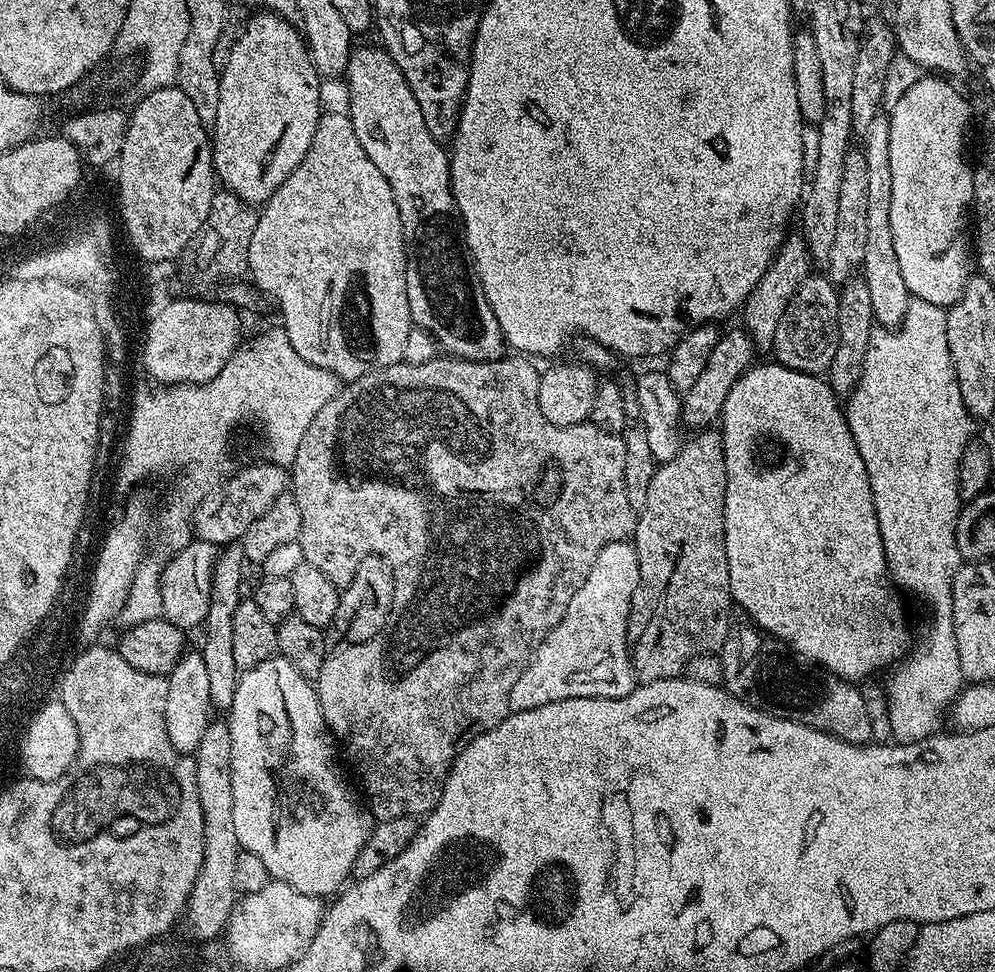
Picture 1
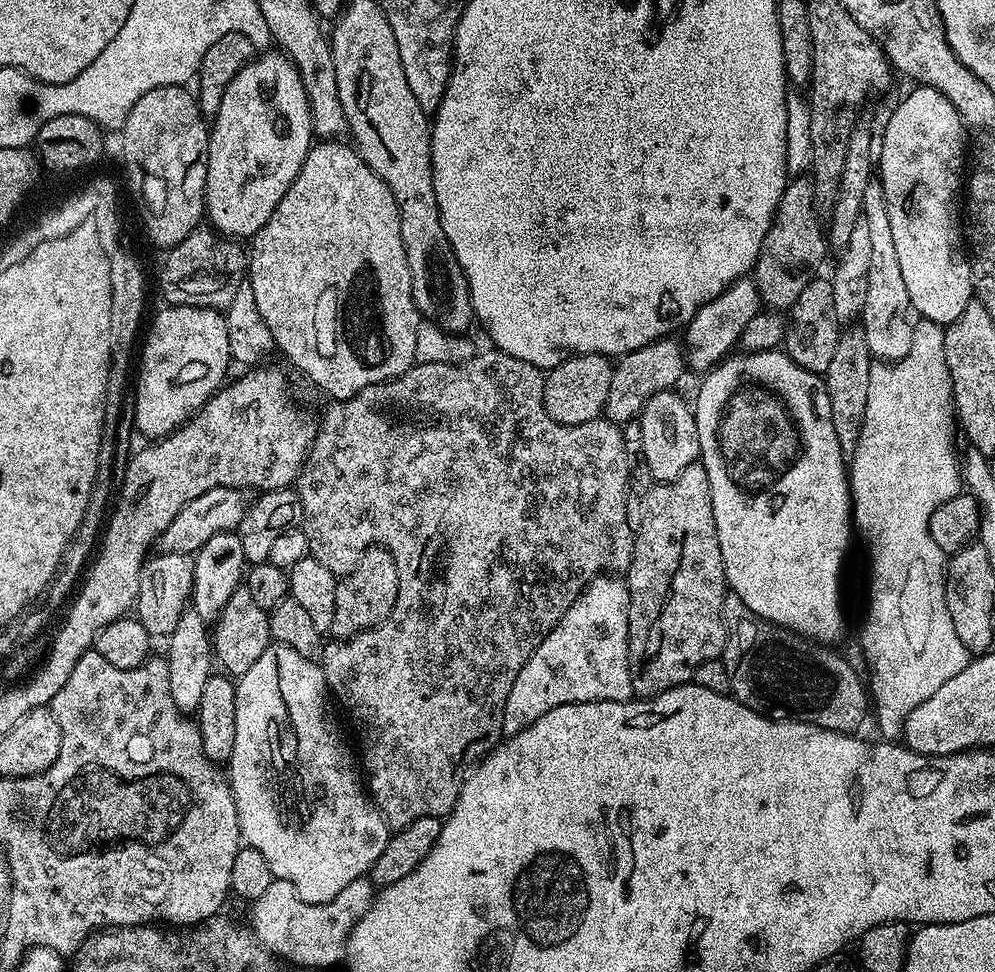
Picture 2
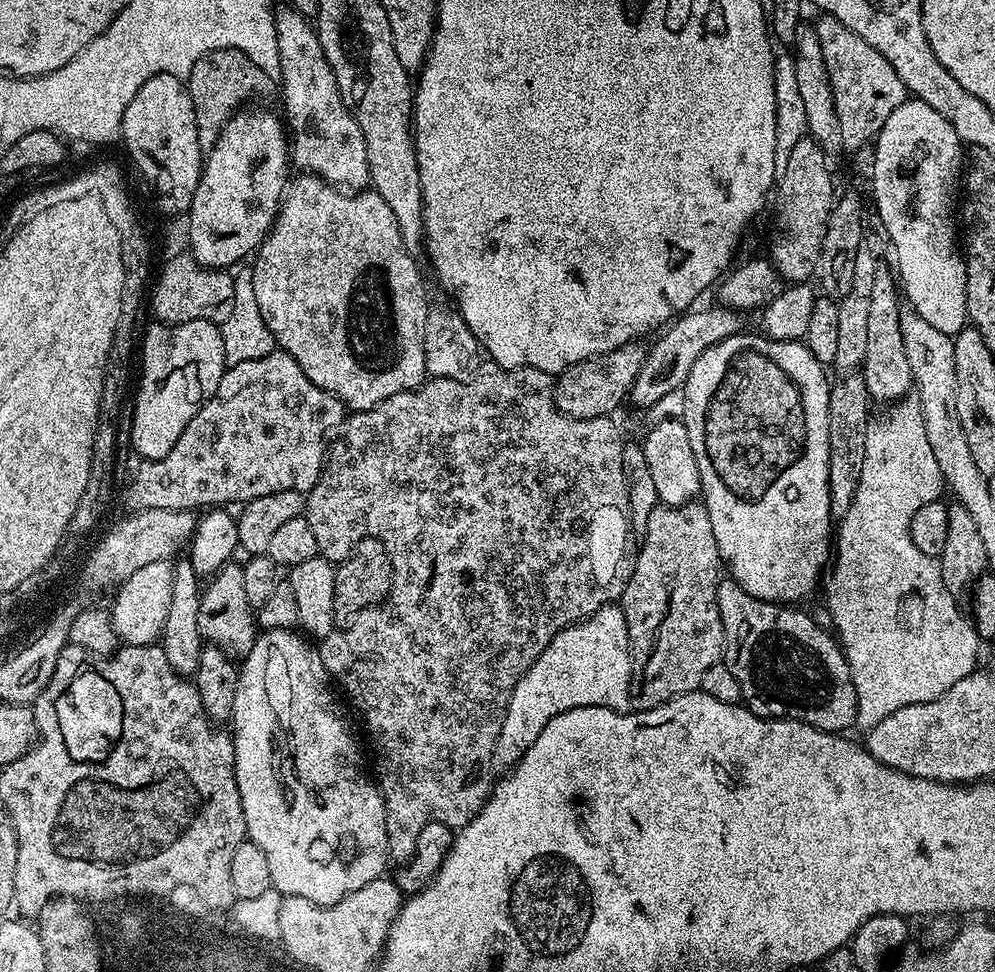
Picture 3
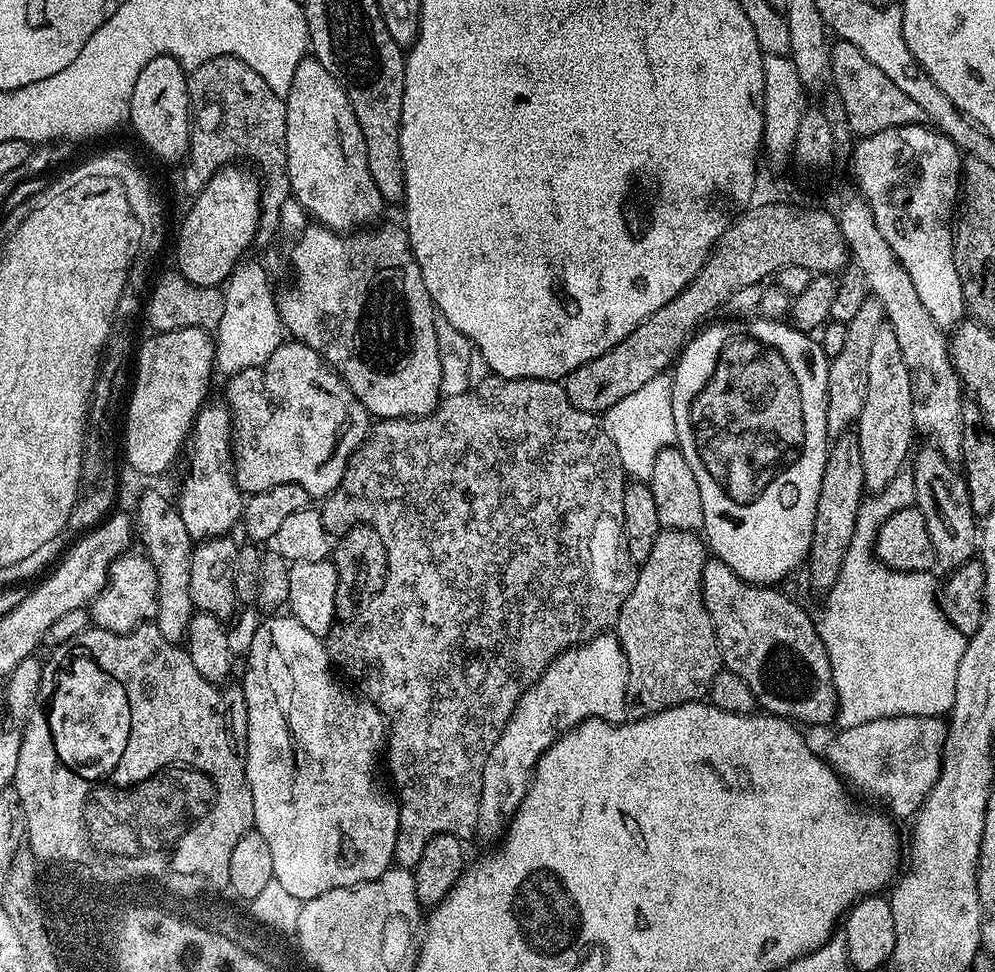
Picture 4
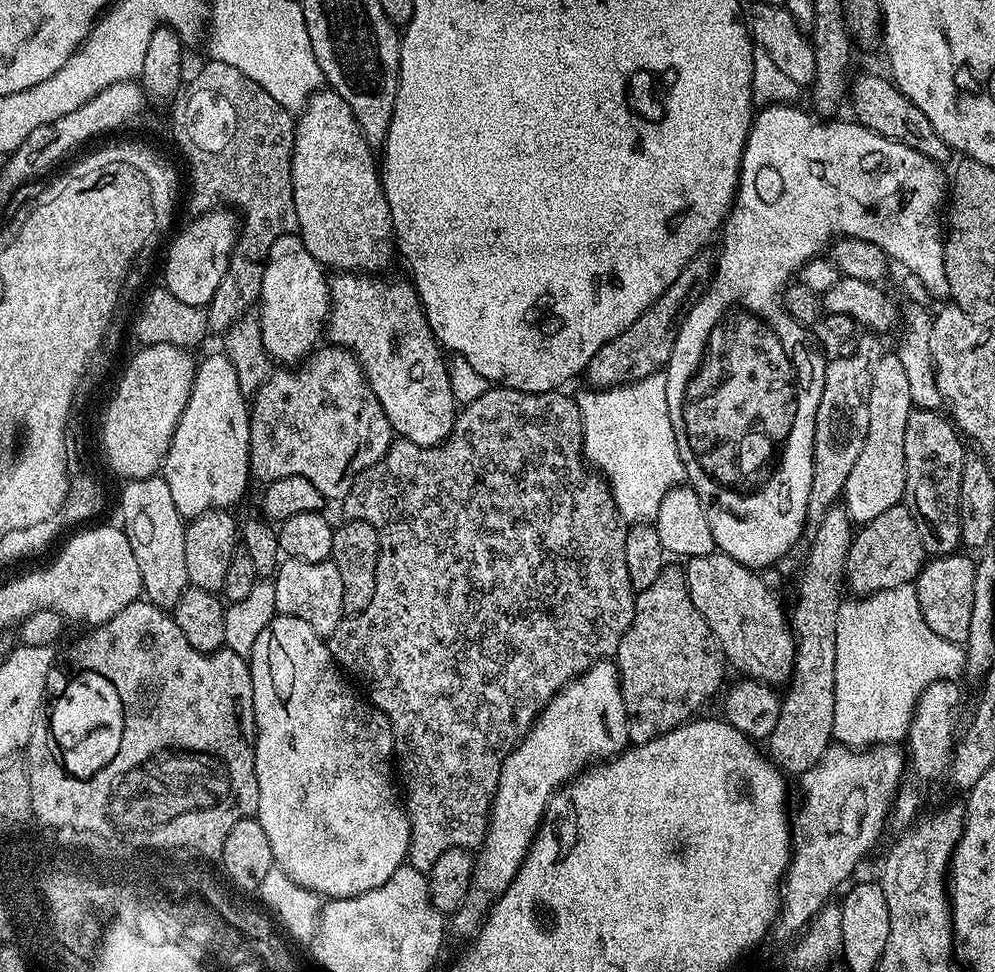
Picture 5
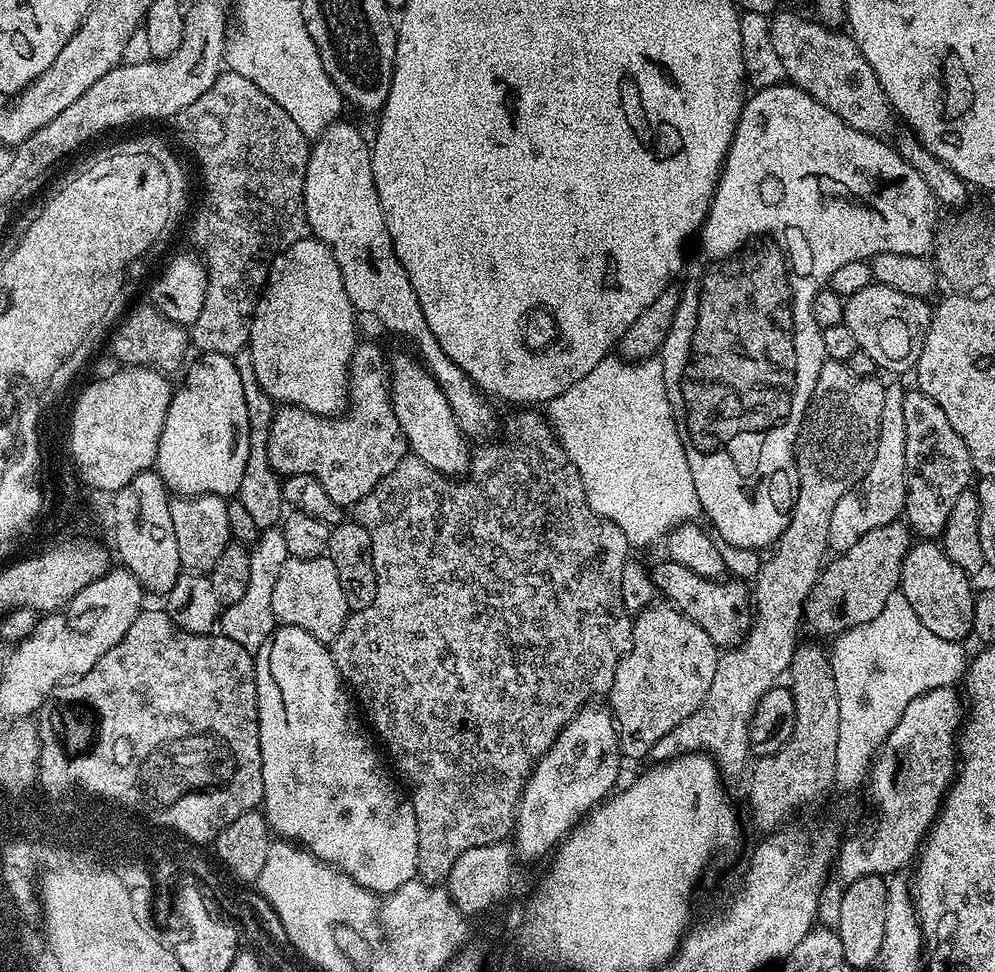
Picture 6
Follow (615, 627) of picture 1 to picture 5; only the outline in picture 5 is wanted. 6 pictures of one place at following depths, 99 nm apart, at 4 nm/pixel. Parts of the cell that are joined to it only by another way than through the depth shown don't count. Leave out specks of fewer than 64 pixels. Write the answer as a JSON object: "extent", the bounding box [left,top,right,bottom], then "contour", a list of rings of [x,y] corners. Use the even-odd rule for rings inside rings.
{"extent":[450,659,629,942],"contour":[[[611,659],[600,660],[566,685],[561,692],[556,693],[555,698],[537,716],[532,729],[504,759],[496,793],[492,799],[492,811],[488,813],[488,832],[484,835],[484,843],[479,845],[474,856],[472,885],[462,907],[450,916],[451,935],[453,932],[458,939],[468,942],[480,933],[480,927],[483,926],[488,911],[496,905],[498,898],[510,886],[510,882],[514,882],[522,862],[532,849],[532,839],[544,823],[544,811],[548,808],[552,795],[575,780],[593,762],[611,760],[613,756],[619,756],[629,744],[628,711],[622,702],[620,673]]]}

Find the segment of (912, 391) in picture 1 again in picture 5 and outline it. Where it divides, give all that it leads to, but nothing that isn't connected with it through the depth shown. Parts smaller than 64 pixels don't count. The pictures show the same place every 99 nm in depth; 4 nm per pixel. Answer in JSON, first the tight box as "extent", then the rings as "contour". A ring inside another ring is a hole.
{"extent":[833,584,965,750],"contour":[[[912,584],[851,599],[845,599],[838,610],[833,741],[857,750],[870,748],[874,744],[900,744],[907,737],[920,695],[939,680],[955,681],[960,678],[956,676],[965,675],[965,649],[946,638],[938,638],[938,634],[926,626],[926,618],[922,616],[918,594]]]}

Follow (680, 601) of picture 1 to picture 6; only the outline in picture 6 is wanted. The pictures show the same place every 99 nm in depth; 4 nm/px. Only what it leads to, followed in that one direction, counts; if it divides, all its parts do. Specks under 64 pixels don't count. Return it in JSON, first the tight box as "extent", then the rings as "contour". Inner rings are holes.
{"extent":[610,602,721,760],"contour":[[[657,602],[651,608],[640,612],[632,621],[632,651],[627,652],[616,667],[616,673],[612,679],[610,693],[610,711],[616,717],[616,727],[620,730],[620,751],[625,757],[632,760],[640,760],[647,757],[652,747],[678,722],[686,722],[694,710],[702,706],[706,694],[710,690],[710,682],[714,682],[716,667],[720,661],[721,653],[715,642],[690,618],[686,618],[684,612],[672,607],[667,602]]]}

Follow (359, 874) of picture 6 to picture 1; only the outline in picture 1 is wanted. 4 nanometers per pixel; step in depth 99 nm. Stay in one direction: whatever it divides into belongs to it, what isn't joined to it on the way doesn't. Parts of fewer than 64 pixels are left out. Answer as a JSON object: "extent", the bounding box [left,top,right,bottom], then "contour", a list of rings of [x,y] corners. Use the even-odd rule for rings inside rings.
{"extent":[226,659,374,898],"contour":[[[272,659],[247,669],[237,679],[234,702],[226,716],[228,725],[230,726],[230,770],[232,771],[232,781],[234,782],[234,802],[232,803],[234,806],[234,830],[238,834],[238,842],[241,849],[256,855],[265,864],[271,879],[286,882],[286,886],[294,886],[294,890],[298,890],[307,896],[325,898],[324,896],[329,895],[328,897],[331,897],[333,894],[339,893],[345,887],[349,877],[352,876],[354,862],[358,858],[362,846],[366,846],[368,835],[372,833],[374,817],[371,811],[362,803],[361,797],[359,795],[356,797],[348,789],[348,780],[344,777],[345,765],[338,755],[338,741],[326,726],[324,715],[322,714],[322,706],[316,697],[316,689],[313,681],[308,680],[302,674],[298,674],[298,670],[294,670],[294,666],[290,666],[290,662],[286,662],[285,660],[278,662],[278,680],[280,680],[282,686],[286,686],[286,688],[282,688],[282,692],[284,692],[284,700],[286,700],[288,714],[290,714],[290,720],[292,720],[292,726],[294,728],[260,728],[262,726],[262,718],[260,718],[262,716],[262,702],[270,702],[266,690],[274,690],[274,666],[272,666]]]}

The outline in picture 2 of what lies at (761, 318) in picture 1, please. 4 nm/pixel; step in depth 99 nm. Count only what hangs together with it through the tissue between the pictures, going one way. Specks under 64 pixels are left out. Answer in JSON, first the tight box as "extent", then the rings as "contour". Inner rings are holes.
{"extent":[754,175,830,310],"contour":[[[807,175],[797,176],[800,176],[797,180],[796,177],[789,179],[784,188],[776,216],[762,242],[762,250],[754,269],[756,289],[760,291],[761,301],[772,310],[791,309],[798,294],[802,294],[802,286],[821,275],[820,267],[824,264],[824,255],[830,252],[825,229],[820,229],[821,217],[814,202],[812,181]]]}

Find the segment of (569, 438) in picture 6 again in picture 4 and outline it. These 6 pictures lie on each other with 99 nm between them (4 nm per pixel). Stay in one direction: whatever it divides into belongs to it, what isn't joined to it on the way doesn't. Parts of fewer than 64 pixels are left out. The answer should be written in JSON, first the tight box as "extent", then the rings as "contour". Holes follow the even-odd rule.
{"extent":[606,374,676,482],"contour":[[[665,374],[646,382],[634,394],[626,394],[606,413],[608,436],[618,450],[625,473],[640,482],[651,481],[654,474],[654,462],[663,448],[676,444],[674,426],[674,406],[672,405],[672,376]]]}

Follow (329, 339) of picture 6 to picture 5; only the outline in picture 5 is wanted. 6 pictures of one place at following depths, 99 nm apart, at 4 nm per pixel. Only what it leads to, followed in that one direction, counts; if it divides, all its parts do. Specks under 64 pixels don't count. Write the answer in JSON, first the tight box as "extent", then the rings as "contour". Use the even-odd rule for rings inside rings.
{"extent":[258,235,330,366],"contour":[[[299,235],[278,238],[270,246],[262,274],[262,290],[258,301],[258,319],[262,330],[262,346],[280,366],[296,366],[311,357],[322,340],[330,307],[330,280],[325,269],[306,250]]]}

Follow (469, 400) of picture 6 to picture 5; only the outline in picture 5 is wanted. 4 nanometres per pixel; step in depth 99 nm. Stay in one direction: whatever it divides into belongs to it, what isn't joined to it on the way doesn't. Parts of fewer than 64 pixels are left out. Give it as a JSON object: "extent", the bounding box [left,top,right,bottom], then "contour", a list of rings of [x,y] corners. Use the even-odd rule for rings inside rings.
{"extent":[292,90,394,274],"contour":[[[321,90],[315,92],[308,100],[303,112],[299,113],[296,120],[296,141],[294,142],[294,154],[292,155],[292,185],[294,186],[294,210],[296,211],[296,226],[300,240],[310,250],[310,254],[325,269],[339,270],[344,274],[380,274],[384,267],[394,256],[394,237],[392,235],[392,219],[390,218],[390,206],[384,197],[384,185],[380,182],[377,157],[372,157],[373,145],[366,142],[350,106],[343,100],[337,92],[331,90]]]}

